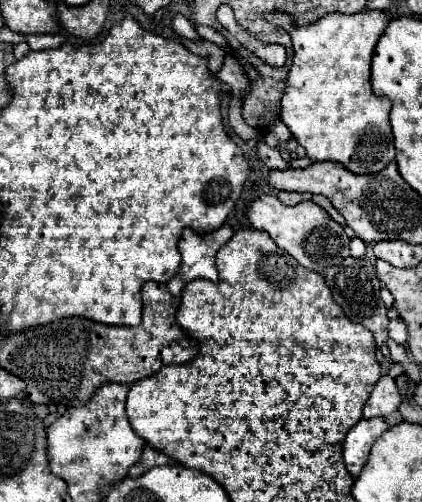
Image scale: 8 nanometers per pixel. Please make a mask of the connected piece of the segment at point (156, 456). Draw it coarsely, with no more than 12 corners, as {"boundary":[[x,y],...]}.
{"boundary":[[144,446],[140,460],[128,470],[138,478],[160,464],[176,464],[166,454]]}

